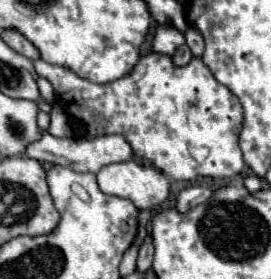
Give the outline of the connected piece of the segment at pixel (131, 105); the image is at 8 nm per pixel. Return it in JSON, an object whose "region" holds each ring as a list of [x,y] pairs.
{"region":[[[147,54],[143,56],[131,74],[109,82],[109,84],[93,84],[85,78],[79,78],[71,70],[63,66],[55,66],[43,62],[41,58],[33,60],[35,72],[51,82],[55,88],[55,98],[59,106],[71,116],[75,126],[83,126],[81,134],[95,138],[95,136],[109,136],[121,134],[125,136],[133,150],[155,164],[165,176],[175,180],[193,180],[197,176],[209,178],[229,178],[243,170],[243,154],[239,150],[239,132],[243,122],[243,108],[235,94],[219,84],[211,70],[203,64],[201,58],[193,58],[187,66],[175,68],[169,56],[163,54]]]}

